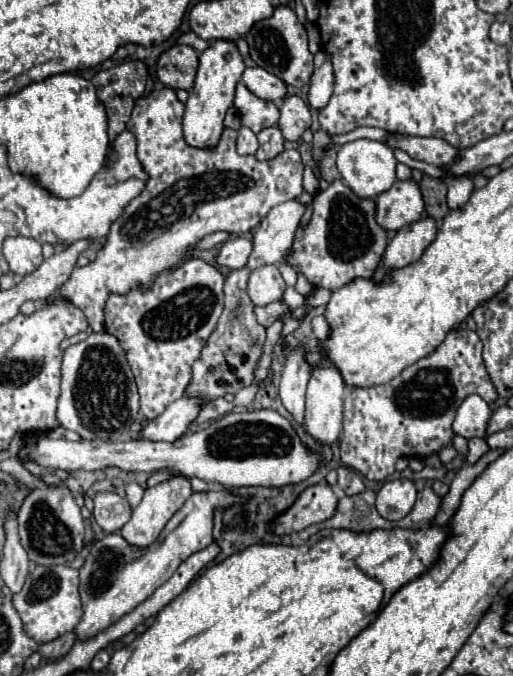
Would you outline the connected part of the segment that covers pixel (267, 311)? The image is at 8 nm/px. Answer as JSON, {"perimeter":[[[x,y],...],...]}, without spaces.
{"perimeter":[[[273,302],[273,304],[267,304],[267,306],[255,308],[257,322],[261,322],[261,324],[267,328],[267,326],[271,326],[275,320],[279,320],[285,310],[287,310],[285,302]]]}

